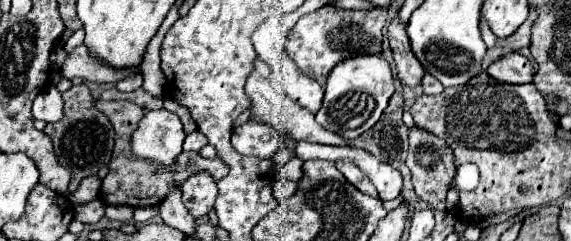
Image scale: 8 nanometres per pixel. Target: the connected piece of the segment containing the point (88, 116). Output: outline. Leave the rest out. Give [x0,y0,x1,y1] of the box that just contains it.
[45,82,115,192]

